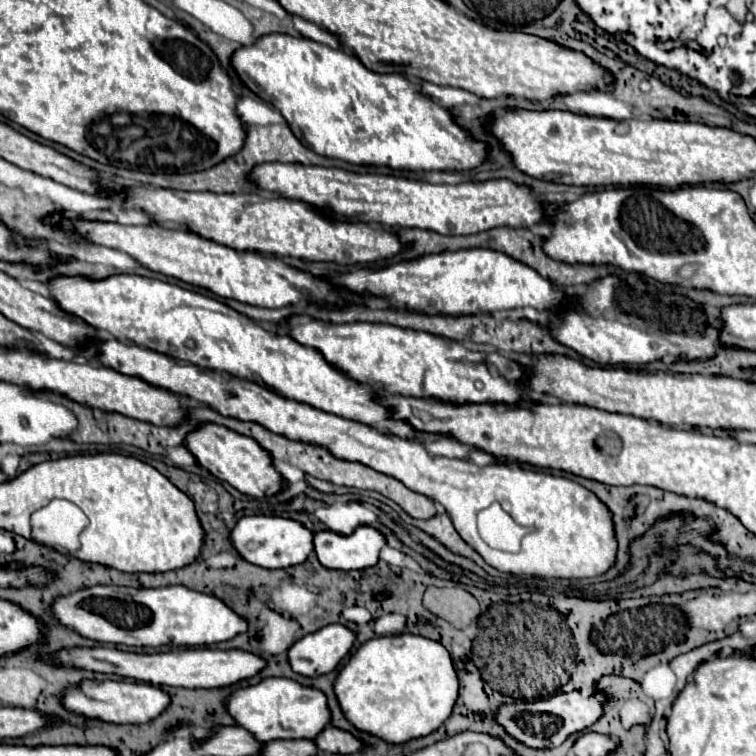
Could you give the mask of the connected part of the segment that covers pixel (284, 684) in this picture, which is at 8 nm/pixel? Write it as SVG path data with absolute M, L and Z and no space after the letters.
M263 679L257 685L237 689L229 701L227 709L233 719L251 731L259 741L269 743L277 739L311 739L329 727L329 705L321 689L309 689L293 679Z

